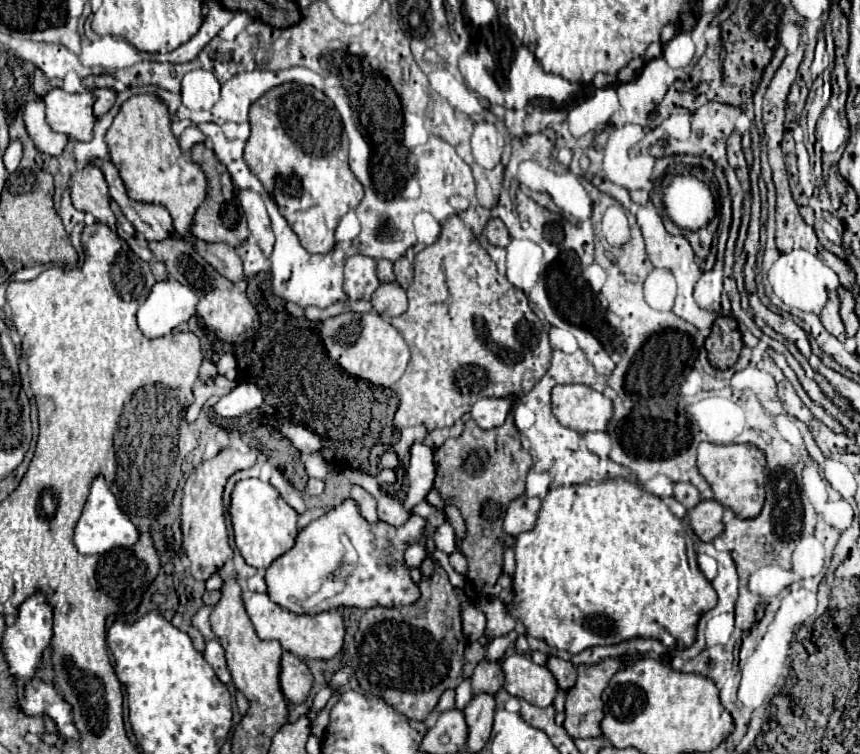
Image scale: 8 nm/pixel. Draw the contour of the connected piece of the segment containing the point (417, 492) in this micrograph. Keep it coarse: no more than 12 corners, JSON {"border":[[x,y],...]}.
{"border":[[411,446],[405,508],[413,510],[433,488],[433,450]]}

